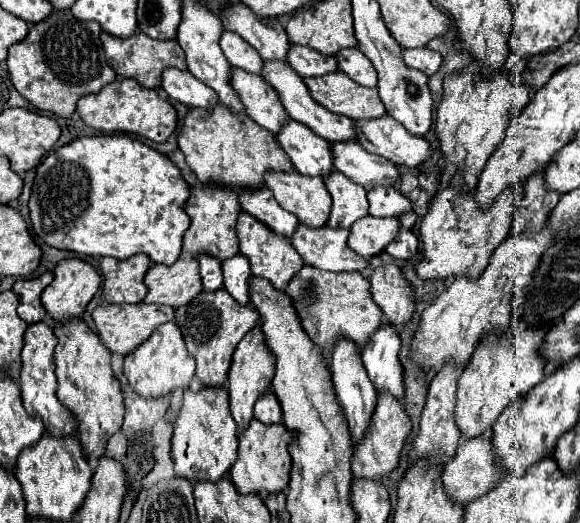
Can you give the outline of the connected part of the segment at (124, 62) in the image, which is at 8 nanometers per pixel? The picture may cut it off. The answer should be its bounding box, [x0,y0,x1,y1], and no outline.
[100,33,186,89]

